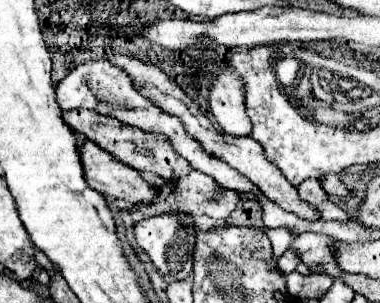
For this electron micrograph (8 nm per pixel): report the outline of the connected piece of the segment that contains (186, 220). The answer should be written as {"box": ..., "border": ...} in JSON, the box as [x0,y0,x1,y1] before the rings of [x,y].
{"box":[134,212,196,280],"border":[[[164,212],[148,220],[140,220],[134,224],[134,238],[164,276],[172,280],[184,280],[190,274],[194,262],[194,246],[196,246],[196,228],[194,228],[194,218],[190,214]]]}

